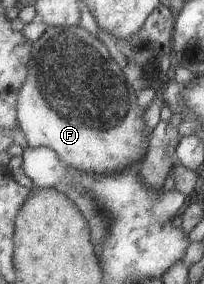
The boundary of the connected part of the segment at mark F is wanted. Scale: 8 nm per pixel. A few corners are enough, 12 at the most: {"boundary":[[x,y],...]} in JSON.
{"boundary":[[80,26],[34,43],[16,118],[75,171],[137,164],[136,91]]}

